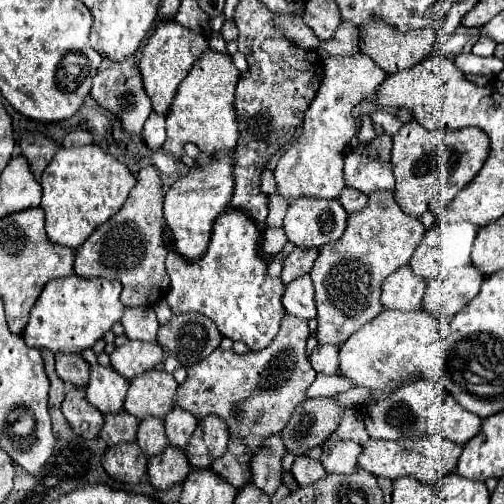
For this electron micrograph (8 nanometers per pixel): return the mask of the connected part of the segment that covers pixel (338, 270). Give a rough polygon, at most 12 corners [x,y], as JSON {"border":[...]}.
{"border":[[374,192],[310,272],[318,344],[344,344],[384,310],[420,220]]}

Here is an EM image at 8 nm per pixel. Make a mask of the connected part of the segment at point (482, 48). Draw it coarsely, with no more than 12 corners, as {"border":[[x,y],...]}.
{"border":[[478,38],[473,52],[478,56],[494,54],[494,44],[488,38]]}

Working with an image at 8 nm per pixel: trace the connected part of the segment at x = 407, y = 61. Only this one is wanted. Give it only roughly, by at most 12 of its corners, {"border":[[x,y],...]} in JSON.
{"border":[[382,22],[360,30],[360,50],[384,72],[430,56],[434,30],[400,34]]}

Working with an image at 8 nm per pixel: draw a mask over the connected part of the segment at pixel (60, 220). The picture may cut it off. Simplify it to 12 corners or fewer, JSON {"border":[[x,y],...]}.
{"border":[[58,148],[42,174],[46,236],[76,250],[136,178],[102,148]]}

